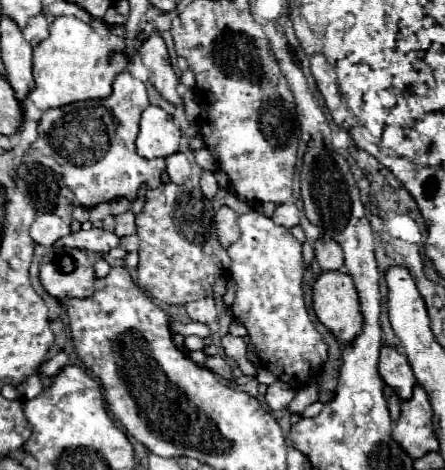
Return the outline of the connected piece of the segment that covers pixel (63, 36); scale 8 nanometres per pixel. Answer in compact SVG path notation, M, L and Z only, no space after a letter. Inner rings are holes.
M60 16L50 24L50 36L34 48L36 88L30 92L28 100L40 110L48 110L72 102L108 98L114 78L124 72L130 62L132 56L126 50L124 36L110 34L102 38L90 24L74 16Z

